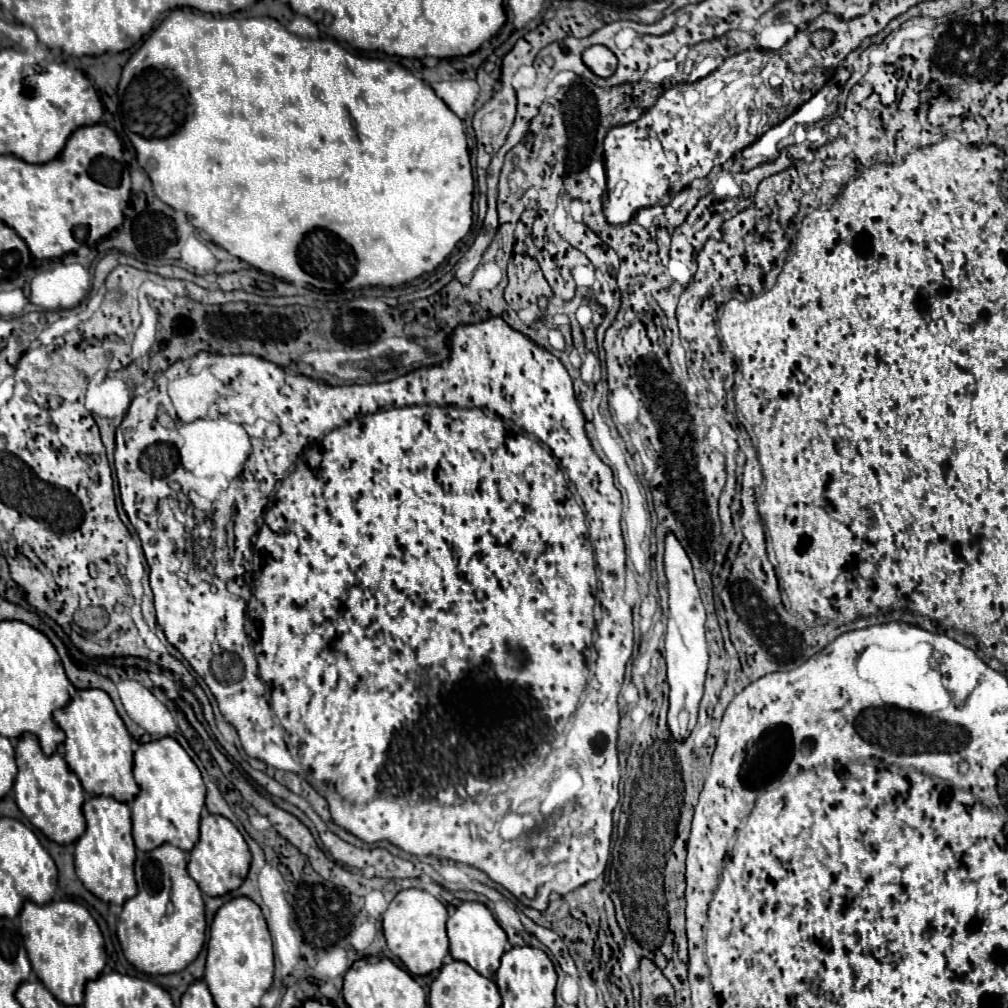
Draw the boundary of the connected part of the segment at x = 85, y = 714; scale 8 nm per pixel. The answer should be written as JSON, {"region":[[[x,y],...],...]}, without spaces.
{"region":[[[99,688],[77,690],[69,704],[53,714],[55,722],[65,732],[65,760],[69,768],[79,776],[85,792],[111,796],[115,800],[129,802],[139,792],[133,778],[133,750],[131,734],[127,732],[121,716],[115,710],[111,696]]]}

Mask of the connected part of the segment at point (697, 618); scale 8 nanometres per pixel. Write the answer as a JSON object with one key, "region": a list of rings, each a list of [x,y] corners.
{"region":[[[673,532],[665,536],[665,576],[669,588],[669,626],[665,636],[665,660],[669,682],[669,730],[673,738],[683,740],[691,734],[697,722],[697,708],[703,696],[703,682],[707,672],[707,642],[705,642],[705,606],[693,578],[691,560]]]}

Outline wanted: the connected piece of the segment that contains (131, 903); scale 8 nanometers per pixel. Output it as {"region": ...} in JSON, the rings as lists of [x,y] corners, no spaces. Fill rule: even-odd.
{"region":[[[161,844],[135,860],[139,892],[123,904],[117,922],[117,938],[125,958],[147,974],[171,974],[189,966],[205,942],[203,892],[187,874],[187,852],[173,844]]]}

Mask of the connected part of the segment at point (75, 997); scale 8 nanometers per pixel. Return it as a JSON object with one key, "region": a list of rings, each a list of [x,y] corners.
{"region":[[[27,900],[23,904],[21,914],[19,914],[19,930],[21,930],[21,936],[23,936],[23,944],[25,944],[33,974],[45,984],[45,988],[59,1002],[79,1006],[83,1002],[83,988],[85,988],[87,980],[95,980],[95,976],[101,974],[107,960],[105,946],[103,946],[103,934],[101,934],[97,922],[87,912],[87,908],[83,908],[81,904],[71,902],[71,900],[49,902],[49,904],[43,904],[43,906]]]}

